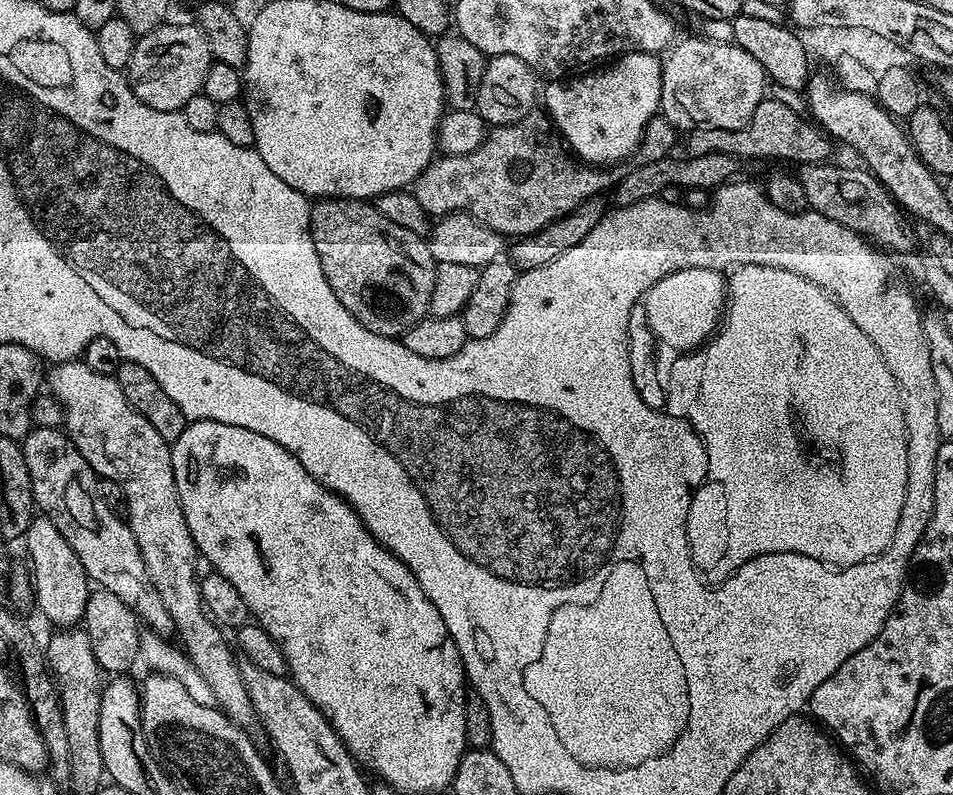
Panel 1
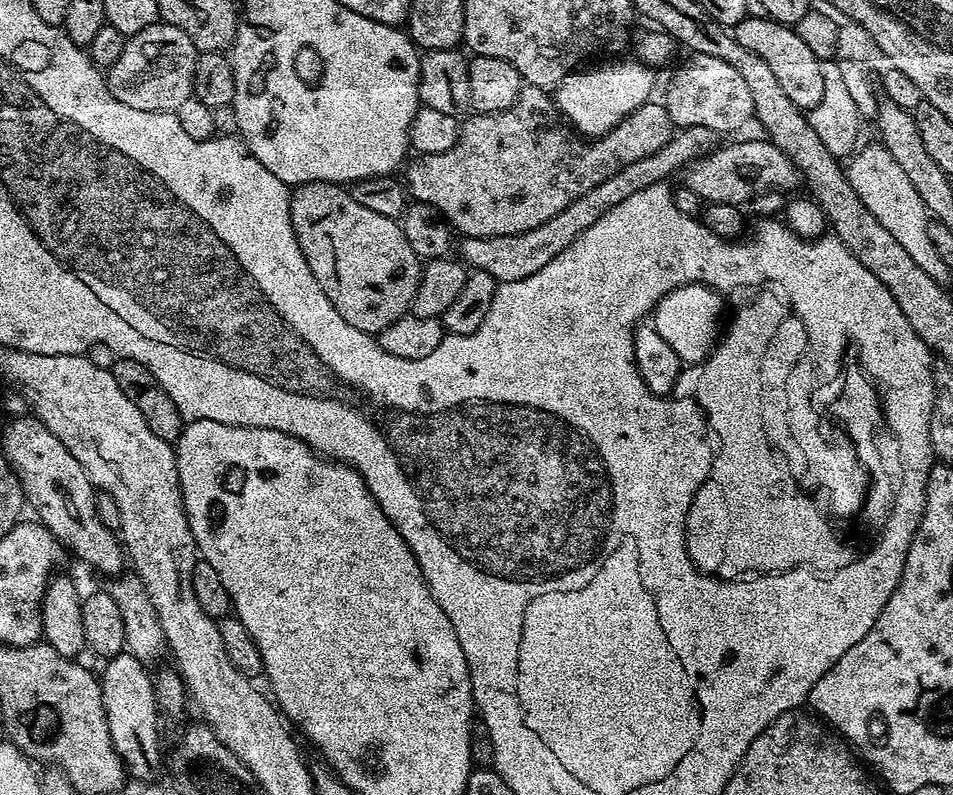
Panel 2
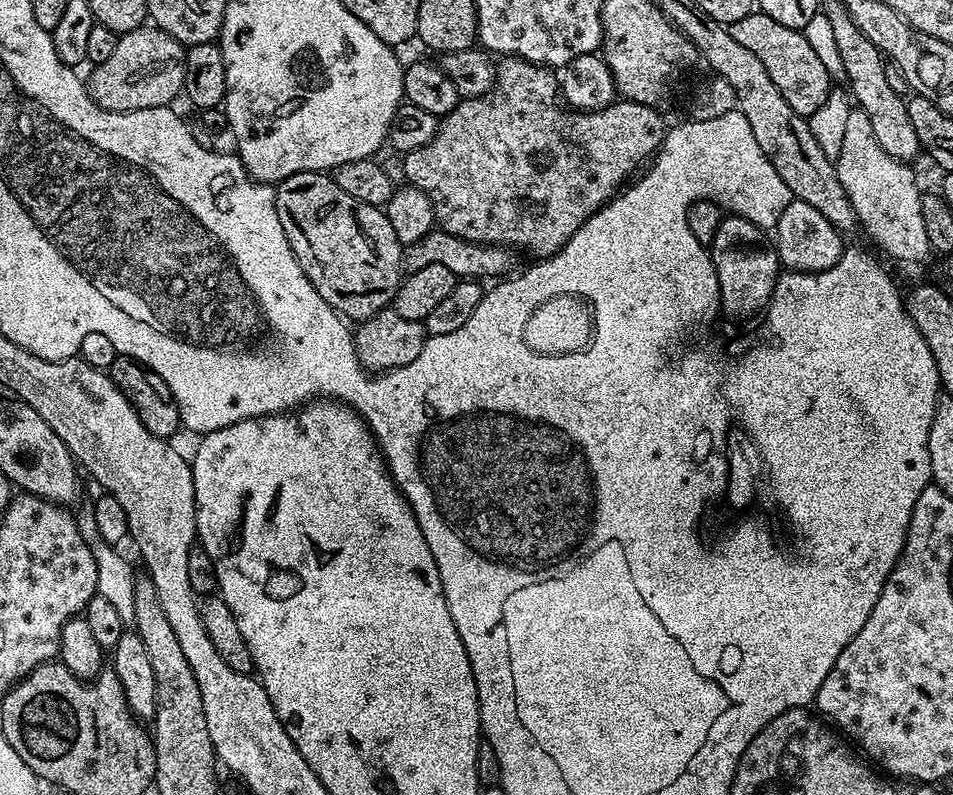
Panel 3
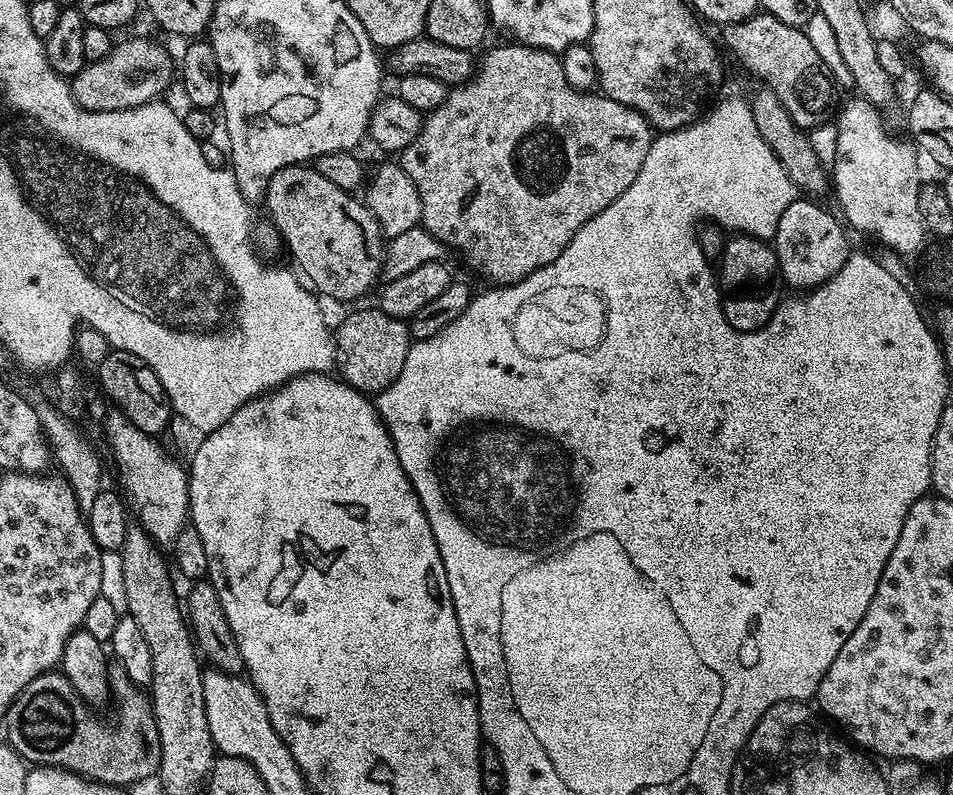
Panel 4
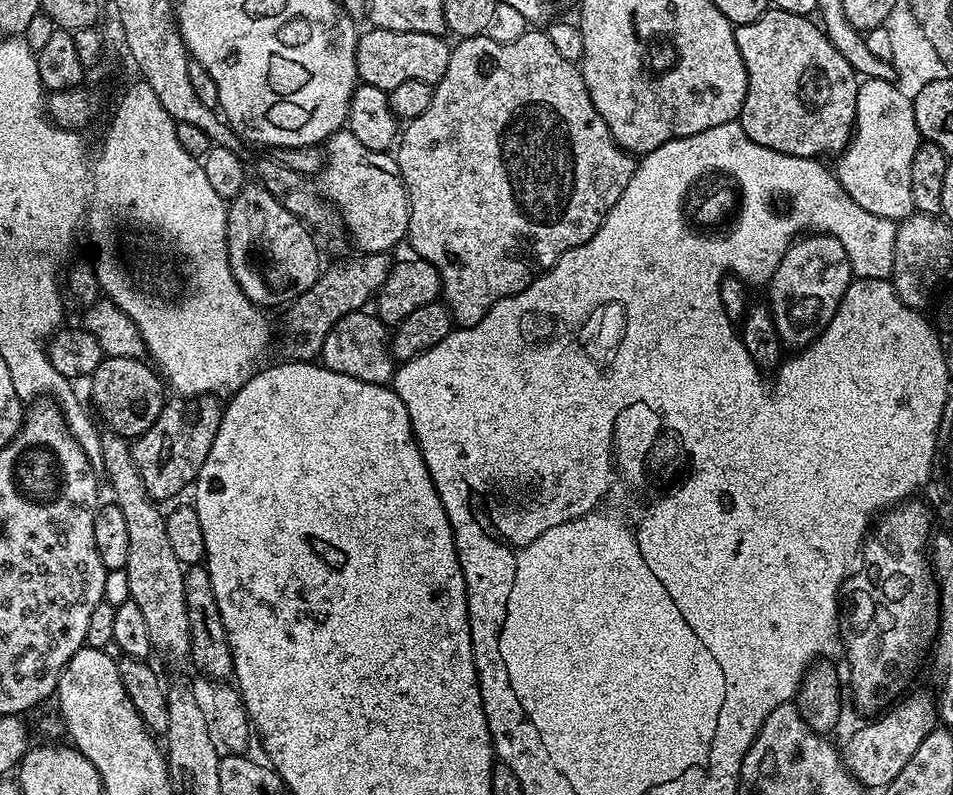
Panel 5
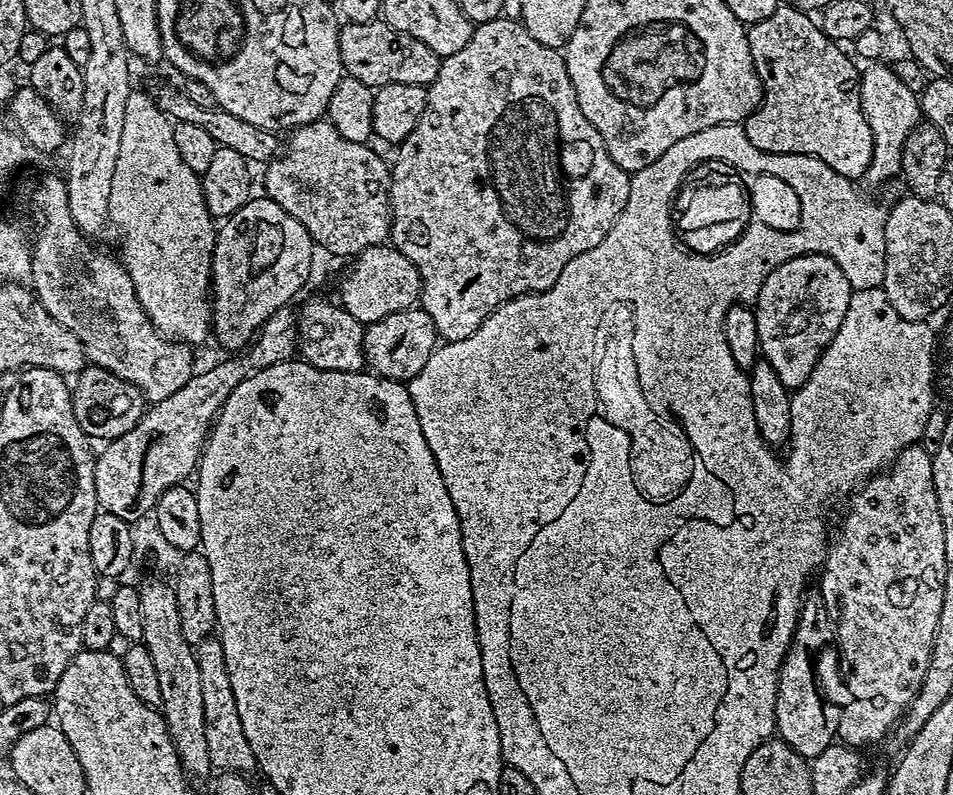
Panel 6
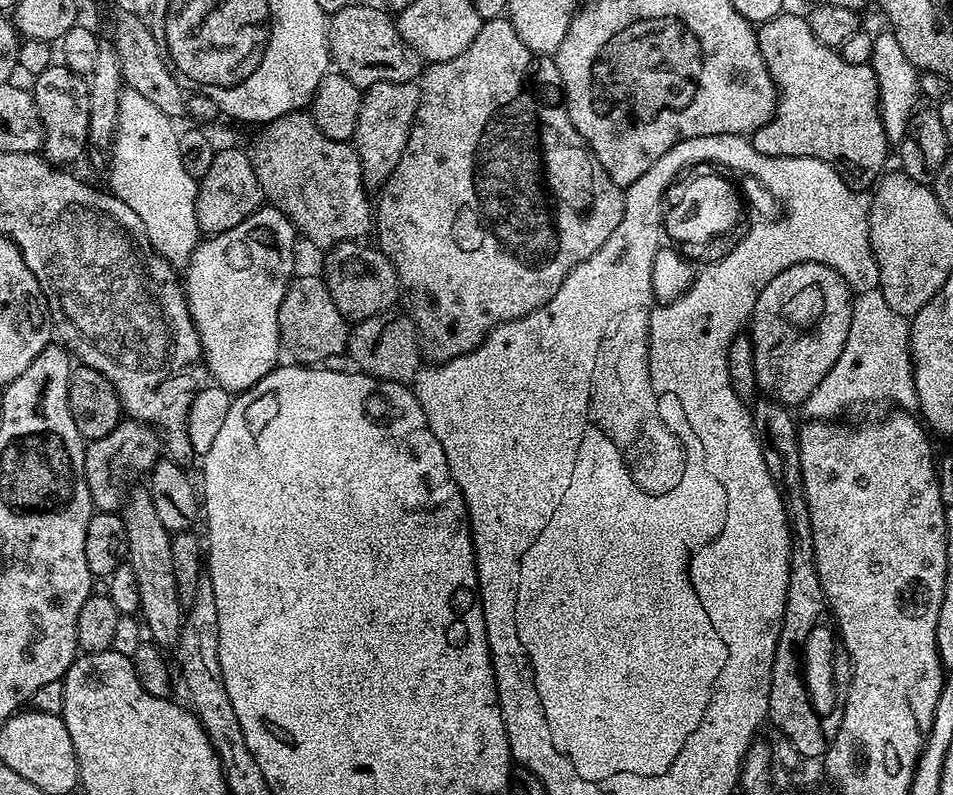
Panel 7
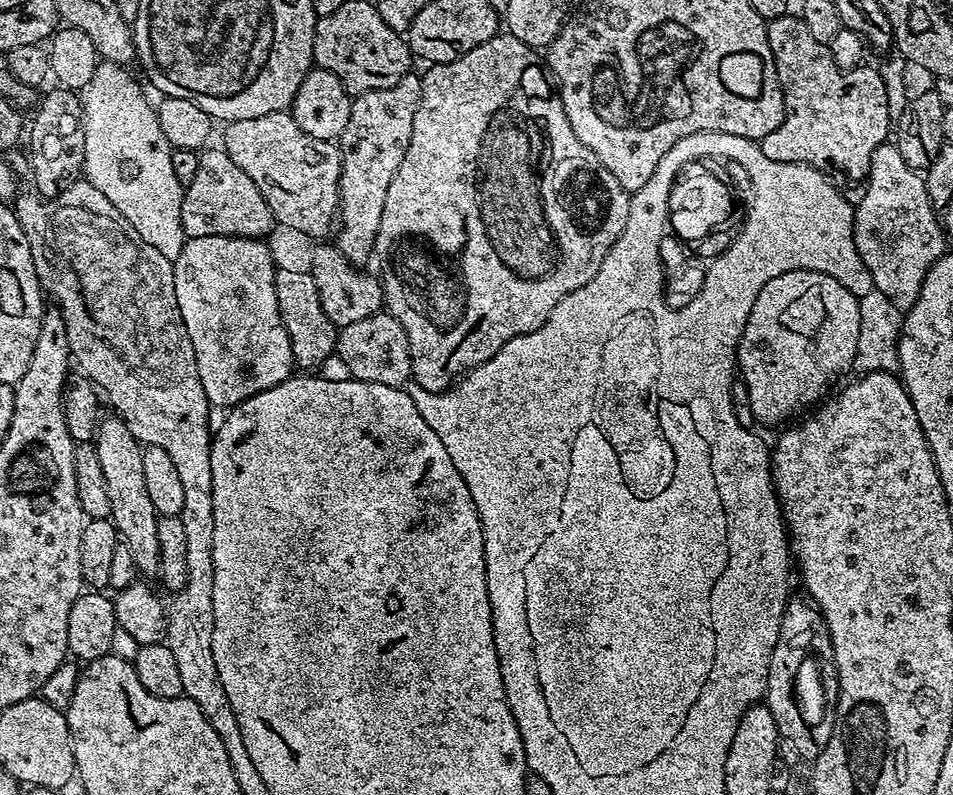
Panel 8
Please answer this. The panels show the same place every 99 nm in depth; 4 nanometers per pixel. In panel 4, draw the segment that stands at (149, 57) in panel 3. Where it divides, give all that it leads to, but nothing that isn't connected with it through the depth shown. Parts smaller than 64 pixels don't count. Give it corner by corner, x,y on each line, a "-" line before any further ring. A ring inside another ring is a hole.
124,40
102,58
102,62
85,63
84,69
71,77
72,98
90,112
113,112
149,104
170,84
170,64
163,50
146,40

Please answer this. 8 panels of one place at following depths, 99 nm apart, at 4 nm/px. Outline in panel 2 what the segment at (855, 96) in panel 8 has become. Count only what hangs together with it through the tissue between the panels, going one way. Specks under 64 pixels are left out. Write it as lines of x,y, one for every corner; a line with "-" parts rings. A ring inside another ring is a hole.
749,14
734,26
734,35
739,44
746,46
746,50
758,54
758,58
762,58
766,66
770,66
774,78
778,78
782,90
786,90
786,98
790,98
794,106
801,110
809,110
822,101
822,60
802,42
795,27
769,20
763,14

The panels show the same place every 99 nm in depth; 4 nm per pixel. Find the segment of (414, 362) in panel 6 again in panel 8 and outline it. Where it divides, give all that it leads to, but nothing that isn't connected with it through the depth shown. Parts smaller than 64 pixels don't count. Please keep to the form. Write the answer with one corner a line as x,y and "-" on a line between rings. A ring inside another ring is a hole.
381,310
362,322
350,322
350,326
339,329
335,355
340,356
349,377
354,380
378,382
382,386
404,388
412,380
410,342
406,330
387,310

